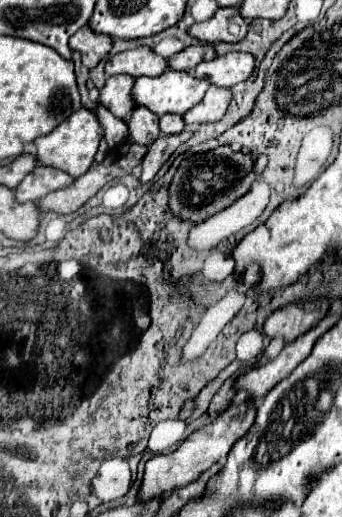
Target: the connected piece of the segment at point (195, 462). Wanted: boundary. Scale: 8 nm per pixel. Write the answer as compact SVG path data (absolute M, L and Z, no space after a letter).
M250 401L232 403L210 425L206 425L200 431L194 431L184 443L178 445L176 451L166 453L166 455L154 455L152 459L148 459L146 471L144 471L144 479L142 479L142 485L140 485L140 491L138 491L138 499L140 501L162 499L168 491L172 493L174 489L184 487L184 485L192 483L194 479L198 479L206 469L210 469L214 463L222 461L228 455L232 445L252 427L254 415L256 415L256 409L252 407Z

